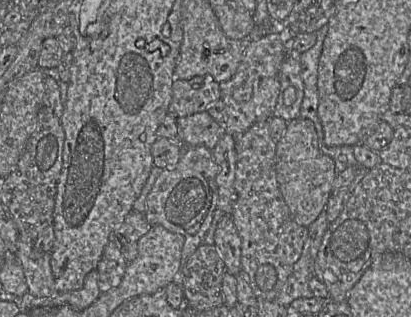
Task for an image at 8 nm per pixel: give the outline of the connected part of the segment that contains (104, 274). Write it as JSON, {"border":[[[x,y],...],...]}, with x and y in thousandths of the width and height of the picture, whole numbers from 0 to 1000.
{"border":[[[265,760],[238,830],[238,905],[246,924],[282,909],[297,886],[311,826],[277,760]]]}

